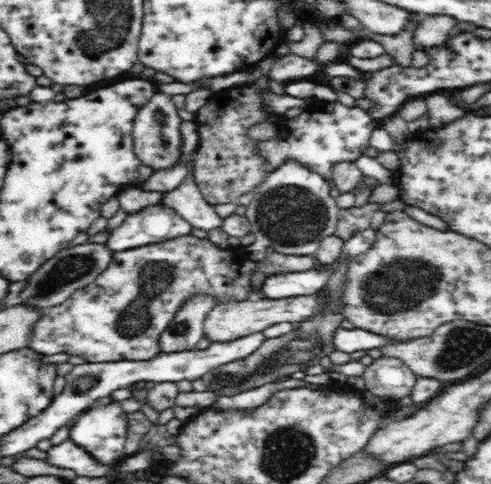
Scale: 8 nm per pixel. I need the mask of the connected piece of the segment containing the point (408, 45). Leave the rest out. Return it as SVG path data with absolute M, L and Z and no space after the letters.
M407 11L406 14L410 14L410 16L406 18L408 24L404 26L404 30L400 30L394 36L380 36L380 42L386 50L386 54L390 54L392 60L404 68L412 66L412 52L416 50L412 44L412 36L414 36L414 30L416 30L419 20L416 12Z

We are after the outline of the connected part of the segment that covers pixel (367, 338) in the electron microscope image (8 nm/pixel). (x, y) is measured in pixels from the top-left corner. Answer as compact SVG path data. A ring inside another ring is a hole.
M338 327L334 333L334 344L336 350L340 352L358 352L358 350L370 350L370 348L378 348L378 346L386 346L394 339L380 336L370 331L362 330L354 327L353 329L344 329Z

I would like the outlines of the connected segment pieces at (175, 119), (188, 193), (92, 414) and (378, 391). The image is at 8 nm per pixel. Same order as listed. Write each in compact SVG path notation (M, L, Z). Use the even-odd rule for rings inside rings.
M157 90L148 103L139 109L132 121L132 148L135 155L155 172L166 172L176 168L185 155L181 151L183 142L181 124L184 121L178 114L178 108L172 101L172 96Z
M189 170L186 179L176 189L164 193L161 202L168 208L173 208L192 228L207 231L222 226L222 218L203 197L193 179L192 170Z
M118 401L82 412L72 426L69 439L86 449L98 463L114 465L124 456L127 413Z
M382 356L365 368L362 377L366 390L389 400L408 396L417 378L402 360Z

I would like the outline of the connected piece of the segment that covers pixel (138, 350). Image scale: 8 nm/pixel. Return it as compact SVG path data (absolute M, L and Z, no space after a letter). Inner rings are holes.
M191 234L115 252L106 270L96 280L76 289L62 304L44 311L44 316L33 325L30 347L42 354L63 352L68 356L79 356L90 363L154 358L159 352L159 336L192 297L210 295L216 304L253 298L256 289L252 287L251 277L259 263L248 256L246 247L240 250L220 248L207 238Z

